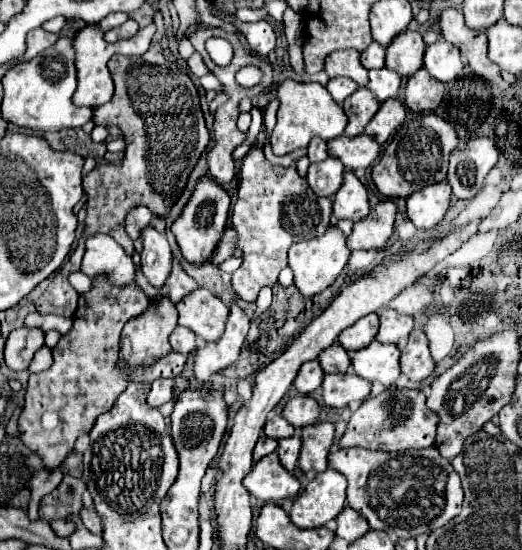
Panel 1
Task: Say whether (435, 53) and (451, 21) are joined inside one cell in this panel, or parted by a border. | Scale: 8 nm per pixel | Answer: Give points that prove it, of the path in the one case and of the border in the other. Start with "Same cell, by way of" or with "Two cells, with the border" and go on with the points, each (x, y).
Two cells, with the border (439, 37), (455, 44), (460, 49), (462, 58), (468, 62), (468, 66), (472, 68), (472, 72), (476, 76)

